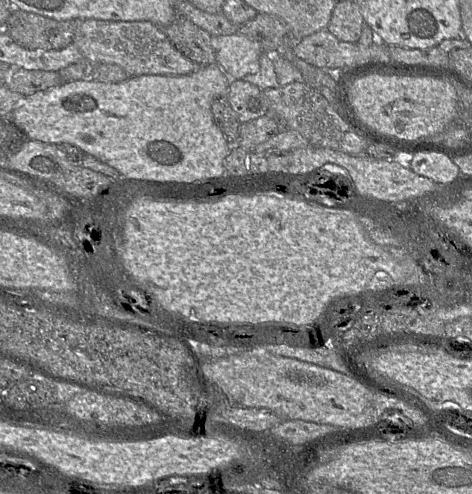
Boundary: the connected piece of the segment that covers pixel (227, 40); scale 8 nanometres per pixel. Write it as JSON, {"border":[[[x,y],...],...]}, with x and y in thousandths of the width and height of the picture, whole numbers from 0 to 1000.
{"border":[[[504,65],[449,73],[458,128],[489,162],[513,162],[549,142],[557,107],[549,89]]]}

